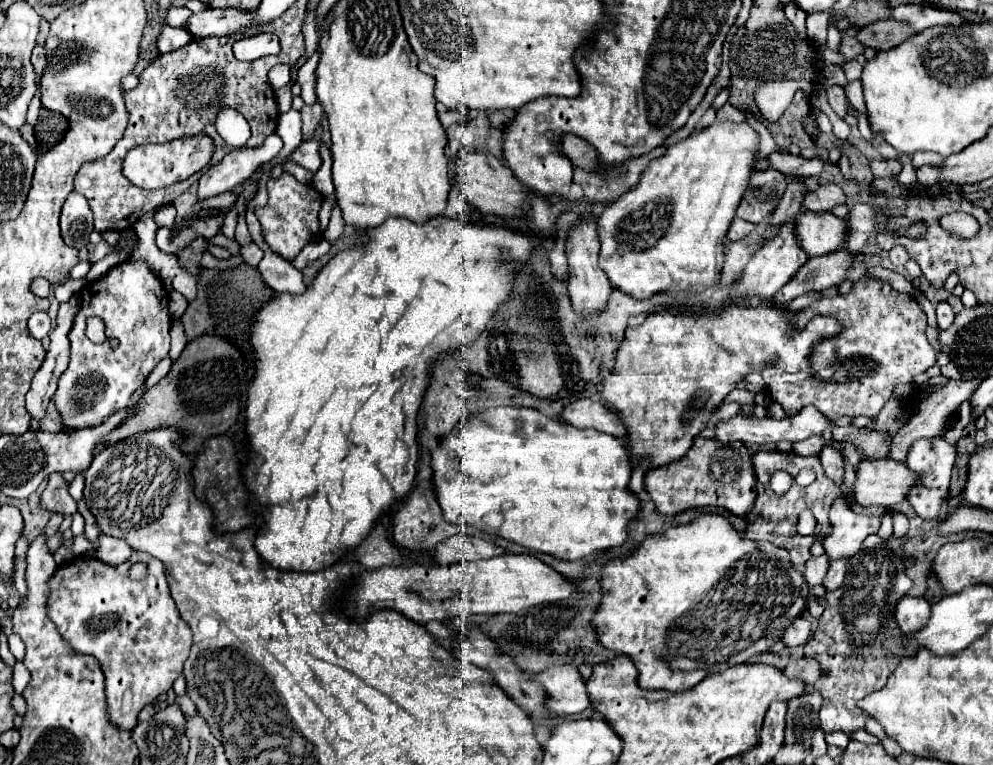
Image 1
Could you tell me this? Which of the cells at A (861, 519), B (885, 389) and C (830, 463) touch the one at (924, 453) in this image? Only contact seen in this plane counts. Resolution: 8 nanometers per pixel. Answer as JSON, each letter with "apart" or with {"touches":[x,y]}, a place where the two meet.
{"A":"apart","B":"apart","C":"apart"}

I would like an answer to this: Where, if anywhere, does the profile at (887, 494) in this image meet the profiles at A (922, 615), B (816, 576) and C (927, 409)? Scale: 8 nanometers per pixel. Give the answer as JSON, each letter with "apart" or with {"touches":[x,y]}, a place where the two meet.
{"A":"apart","B":"apart","C":{"touches":[894,459]}}

